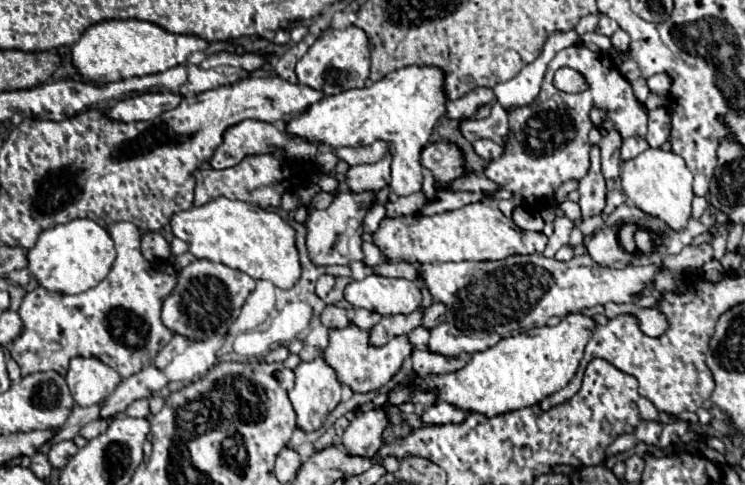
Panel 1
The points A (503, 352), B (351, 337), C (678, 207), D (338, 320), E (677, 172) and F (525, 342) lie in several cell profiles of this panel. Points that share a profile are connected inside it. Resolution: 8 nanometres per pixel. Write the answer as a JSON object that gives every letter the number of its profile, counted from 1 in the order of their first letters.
{"A":1,"B":2,"C":3,"D":4,"E":3,"F":1}

